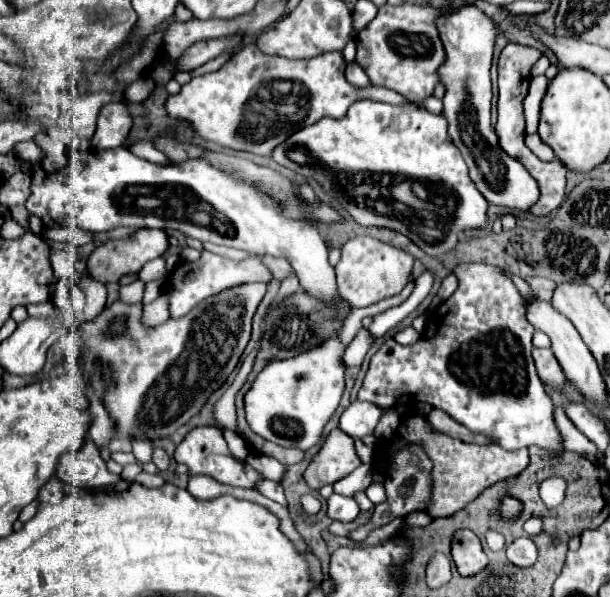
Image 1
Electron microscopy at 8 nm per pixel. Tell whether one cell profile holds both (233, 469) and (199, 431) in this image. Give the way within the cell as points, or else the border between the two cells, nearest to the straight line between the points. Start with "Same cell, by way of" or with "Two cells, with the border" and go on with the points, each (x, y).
Same cell, by way of (217, 458), (210, 447)

